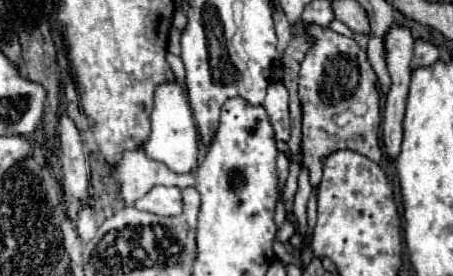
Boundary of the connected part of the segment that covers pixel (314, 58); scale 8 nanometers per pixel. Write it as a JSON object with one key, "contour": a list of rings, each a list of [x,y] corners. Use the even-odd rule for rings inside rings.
{"contour":[[[307,28],[305,34],[313,44],[299,70],[299,98],[303,108],[301,166],[309,170],[311,188],[317,188],[323,174],[321,158],[335,150],[351,148],[373,162],[381,162],[381,100],[377,92],[377,74],[365,50],[353,38],[341,36],[329,28]]]}

